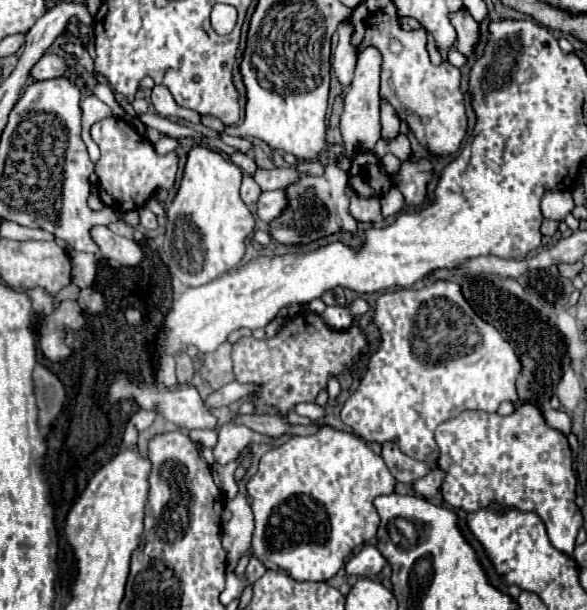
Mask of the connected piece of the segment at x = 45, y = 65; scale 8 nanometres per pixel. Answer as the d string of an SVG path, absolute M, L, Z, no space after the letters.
M45 53L29 71L29 75L35 79L35 81L43 81L43 79L53 79L53 77L59 77L65 73L65 61L63 57L59 55L53 55L53 53Z

